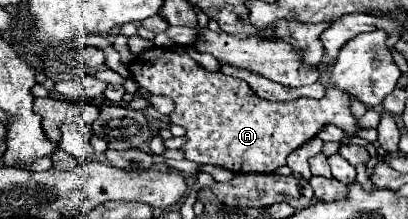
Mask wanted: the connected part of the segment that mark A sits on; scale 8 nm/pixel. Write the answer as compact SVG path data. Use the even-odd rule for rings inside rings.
M151 47L145 53L137 55L135 61L129 65L129 71L135 83L147 89L151 95L165 95L173 99L175 109L169 115L169 121L171 125L181 125L187 129L187 143L183 147L183 153L189 161L211 163L229 169L233 173L273 173L275 169L285 165L287 157L295 149L299 149L305 141L313 139L325 125L335 125L347 133L361 131L357 117L349 109L351 97L347 97L347 93L335 87L327 87L325 97L319 101L309 97L299 97L295 101L281 101L281 103L265 101L259 99L243 79L229 77L221 71L219 73L205 71L189 55L179 55L165 47Z

